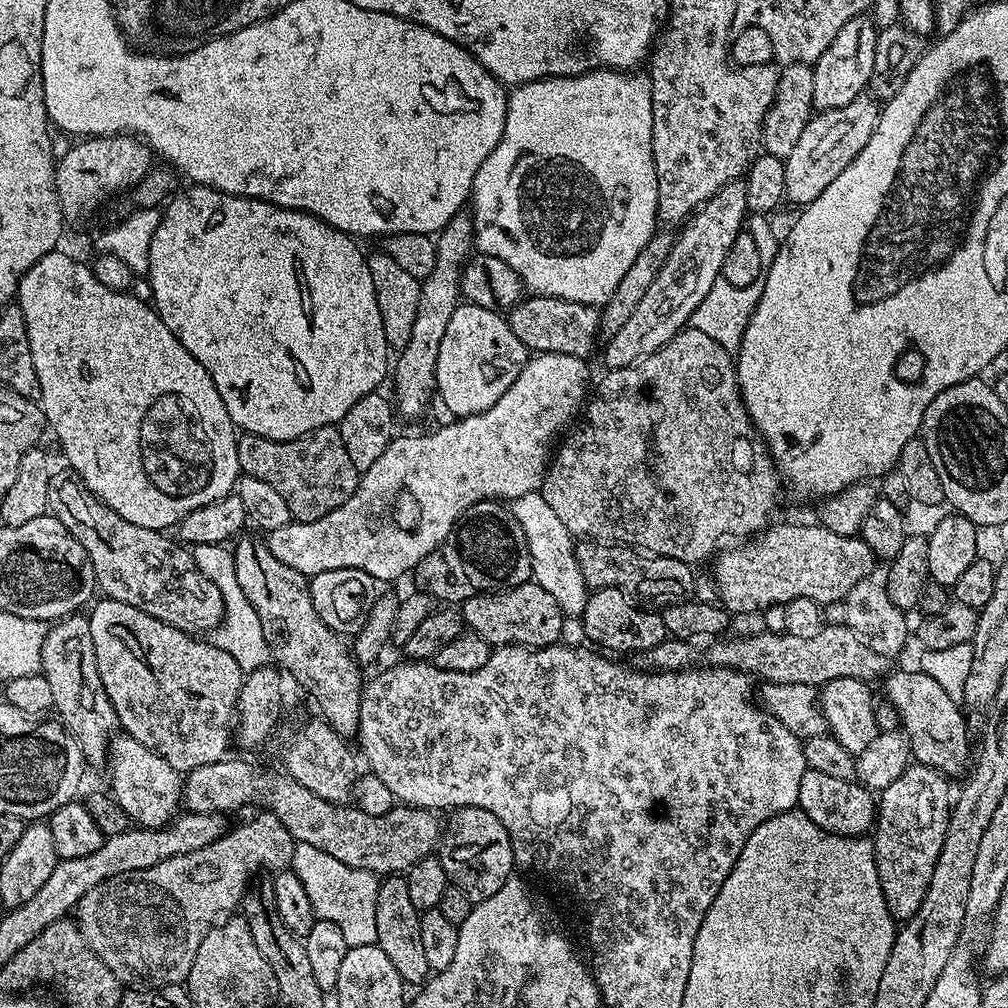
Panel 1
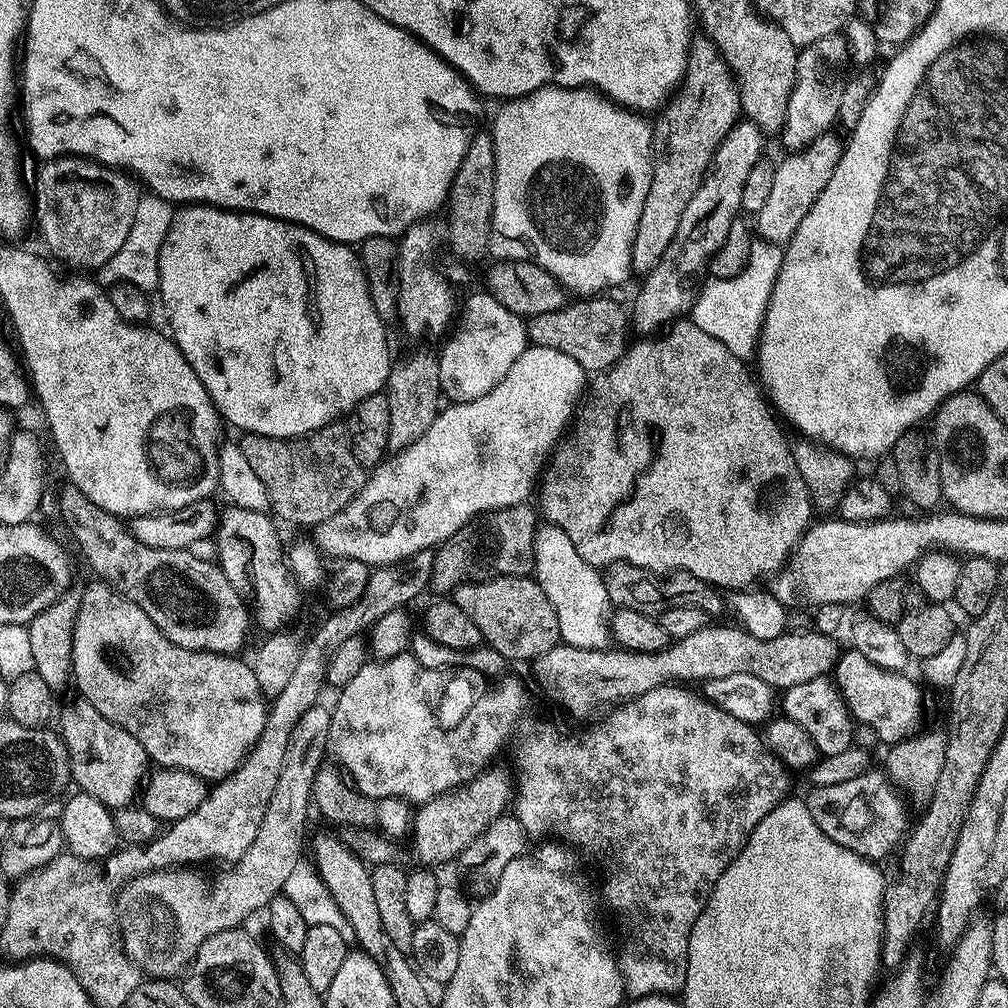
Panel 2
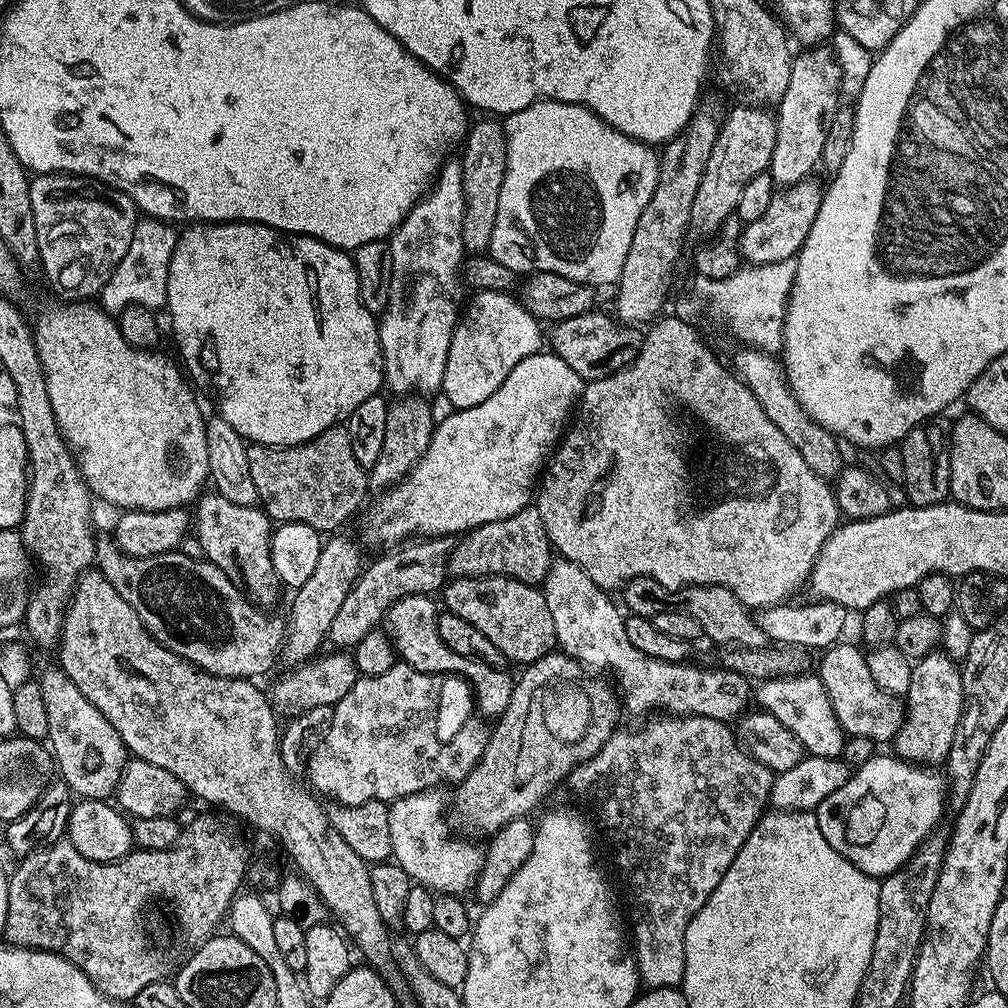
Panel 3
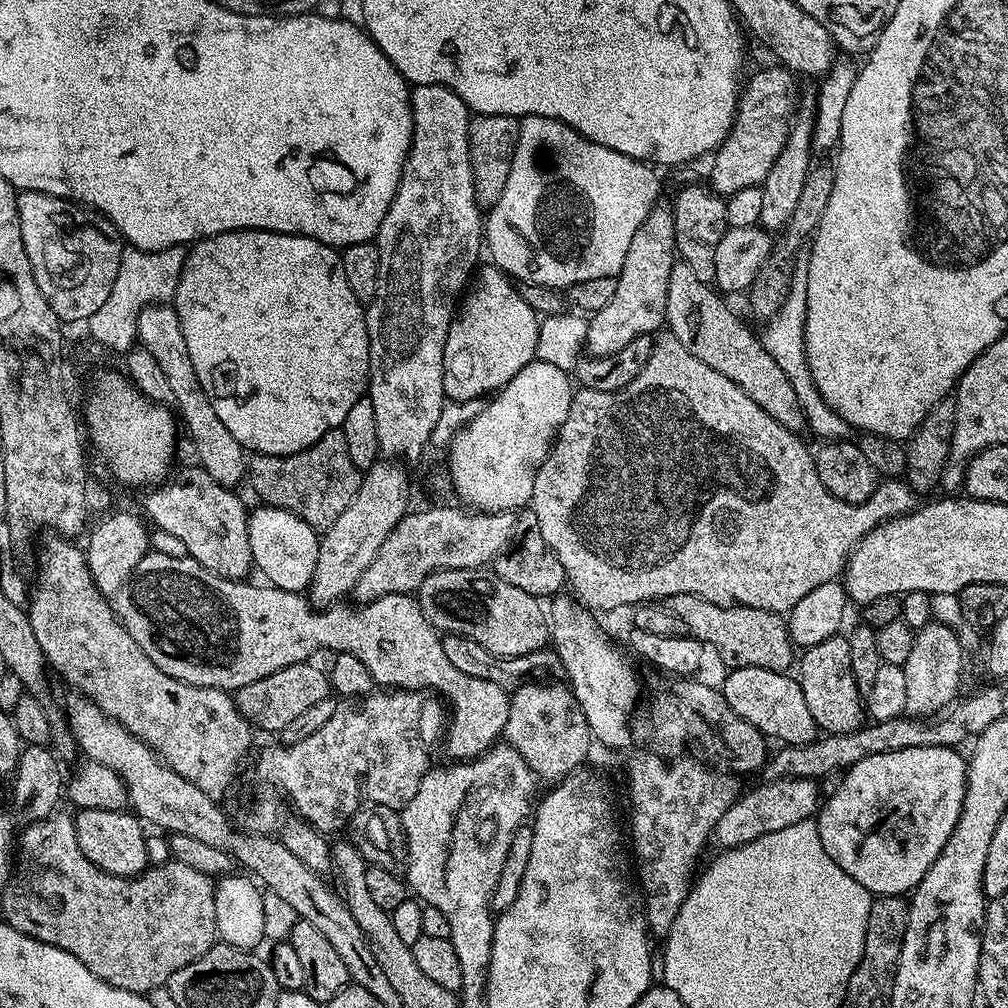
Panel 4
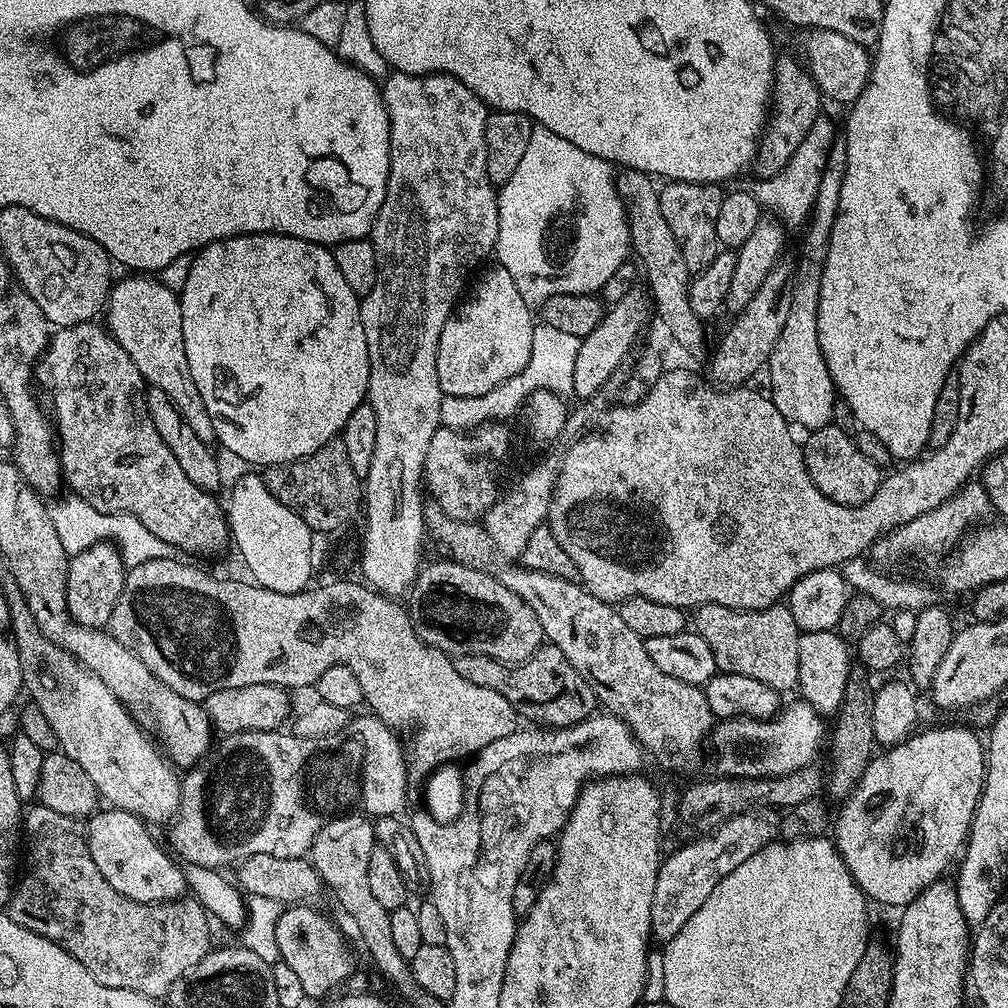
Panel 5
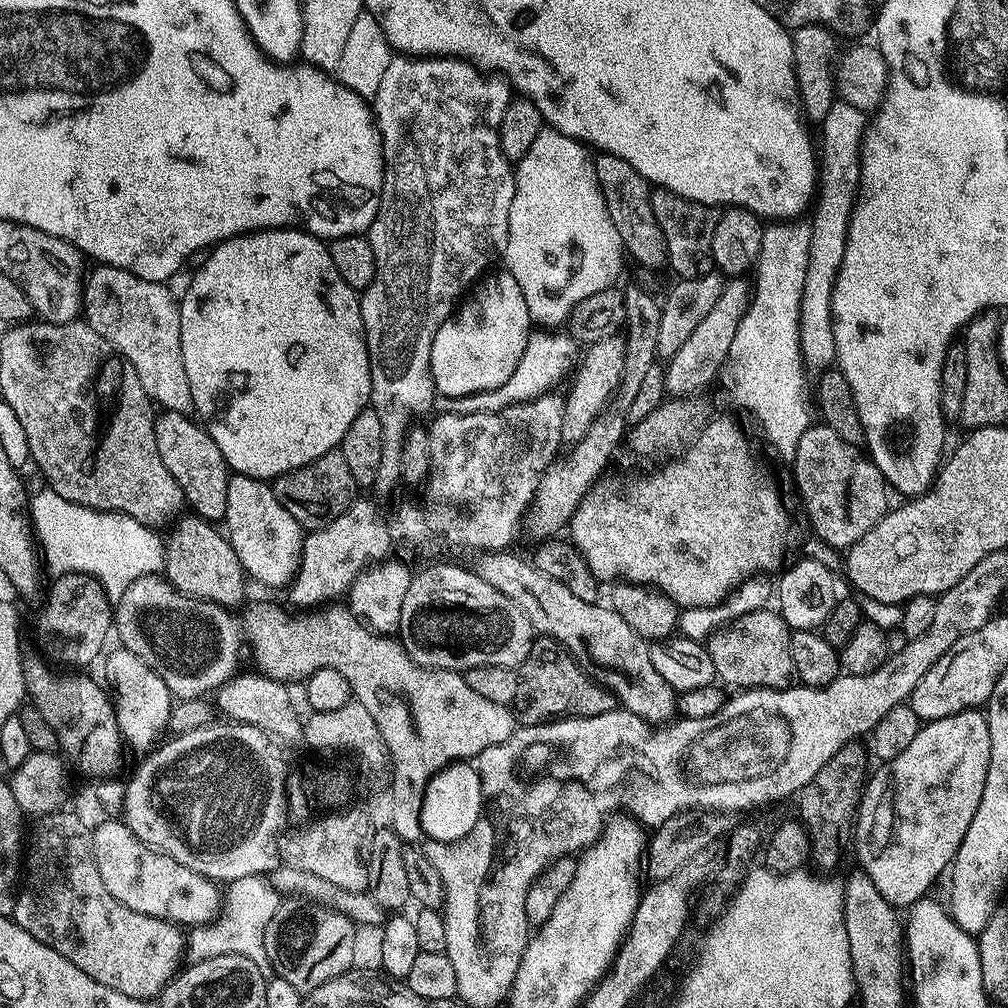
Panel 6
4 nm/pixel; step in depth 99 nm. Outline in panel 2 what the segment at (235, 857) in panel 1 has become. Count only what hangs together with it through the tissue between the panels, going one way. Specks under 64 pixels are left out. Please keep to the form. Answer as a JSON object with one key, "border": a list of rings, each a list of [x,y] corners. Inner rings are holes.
{"border":[[[317,702],[316,705],[313,706],[310,710],[306,710],[306,714],[302,714],[302,718],[300,718],[298,720],[298,726],[294,726],[294,734],[290,734],[290,746],[288,747],[288,753],[286,754],[286,762],[282,766],[282,774],[278,778],[278,786],[274,786],[274,794],[270,794],[270,802],[266,806],[266,814],[262,818],[262,826],[258,826],[258,838],[254,838],[254,842],[250,842],[250,850],[246,850],[246,854],[242,854],[242,856],[240,858],[238,858],[236,861],[234,861],[234,863],[231,866],[228,866],[228,867],[232,867],[232,868],[226,869],[225,872],[222,873],[221,876],[218,877],[217,880],[213,882],[213,884],[211,884],[211,882],[208,881],[207,878],[204,877],[202,873],[194,872],[194,871],[198,871],[198,870],[193,870],[191,867],[188,867],[188,866],[173,866],[171,868],[165,868],[165,869],[163,869],[159,872],[146,872],[146,873],[144,873],[143,876],[134,876],[134,877],[132,877],[131,880],[128,881],[127,884],[123,885],[123,887],[121,887],[119,889],[118,895],[115,897],[115,900],[114,900],[114,912],[115,912],[115,915],[118,917],[118,936],[119,936],[119,939],[122,941],[122,947],[123,947],[124,953],[128,957],[131,958],[132,963],[135,964],[136,967],[140,969],[141,973],[143,973],[143,975],[145,977],[148,977],[148,978],[176,978],[176,975],[178,975],[177,977],[179,977],[181,975],[181,973],[183,973],[185,971],[185,969],[187,969],[188,965],[191,964],[192,959],[195,958],[195,956],[198,954],[198,946],[202,946],[202,942],[206,942],[206,938],[210,938],[211,936],[213,936],[214,934],[218,934],[222,930],[230,930],[231,928],[241,927],[241,925],[243,925],[245,923],[243,920],[246,919],[247,916],[254,915],[255,912],[259,910],[259,908],[260,908],[260,911],[267,909],[269,902],[272,901],[272,899],[274,899],[274,897],[281,895],[281,893],[283,893],[284,887],[286,886],[286,878],[290,878],[290,873],[294,870],[294,866],[298,866],[298,862],[305,855],[305,852],[304,852],[304,827],[306,827],[307,824],[308,824],[308,808],[309,808],[309,812],[310,812],[310,801],[312,799],[312,783],[314,782],[314,778],[316,777],[317,769],[319,769],[322,766],[322,763],[325,761],[325,760],[323,760],[324,752],[325,752],[325,756],[326,756],[326,753],[329,751],[328,727],[330,726],[331,721],[332,721],[331,711],[329,711],[329,709],[327,707],[323,708],[323,703],[320,703],[320,702]]]}

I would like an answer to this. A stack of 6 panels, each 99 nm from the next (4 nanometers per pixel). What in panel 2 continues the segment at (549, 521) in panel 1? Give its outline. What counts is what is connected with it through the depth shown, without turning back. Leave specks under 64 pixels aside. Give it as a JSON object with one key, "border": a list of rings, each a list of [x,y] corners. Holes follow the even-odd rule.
{"border":[[[541,523],[536,529],[534,538],[534,579],[538,586],[550,598],[550,606],[554,606],[554,614],[558,614],[558,630],[561,641],[578,648],[607,648],[610,644],[610,605],[601,569],[596,568],[578,550],[574,550],[574,542],[566,538],[566,534],[556,524]]]}

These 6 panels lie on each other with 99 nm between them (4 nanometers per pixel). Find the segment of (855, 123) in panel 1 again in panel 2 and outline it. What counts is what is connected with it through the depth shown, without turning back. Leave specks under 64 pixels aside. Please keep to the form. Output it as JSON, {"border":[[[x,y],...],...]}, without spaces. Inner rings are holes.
{"border":[[[832,130],[823,132],[818,138],[814,138],[814,142],[810,142],[807,148],[788,154],[784,161],[776,164],[770,199],[754,216],[755,231],[763,239],[772,244],[787,245],[794,230],[798,230],[798,222],[802,222],[802,218],[810,214],[810,206],[814,206],[814,202],[818,202],[818,194],[826,190],[826,182],[830,182],[830,174],[834,174],[834,166],[838,166],[846,147],[845,141],[840,141],[834,133]]]}

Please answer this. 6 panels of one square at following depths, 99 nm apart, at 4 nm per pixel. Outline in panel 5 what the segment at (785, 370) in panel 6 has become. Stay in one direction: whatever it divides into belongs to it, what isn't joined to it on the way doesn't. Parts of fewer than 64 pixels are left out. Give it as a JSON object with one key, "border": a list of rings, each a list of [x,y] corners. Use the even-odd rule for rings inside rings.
{"border":[[[821,114],[817,117],[784,169],[772,179],[760,178],[756,180],[756,185],[751,185],[752,197],[760,203],[761,209],[768,211],[769,208],[772,211],[769,213],[772,213],[785,229],[799,229],[812,215],[814,198],[818,194],[819,184],[822,183],[822,170],[826,170],[826,158],[830,158],[830,150],[838,138],[838,124],[827,120],[826,116]]]}

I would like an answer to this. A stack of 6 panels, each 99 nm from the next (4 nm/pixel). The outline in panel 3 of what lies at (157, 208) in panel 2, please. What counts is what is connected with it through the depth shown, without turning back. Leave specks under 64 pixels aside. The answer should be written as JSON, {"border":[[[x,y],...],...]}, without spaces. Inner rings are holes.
{"border":[[[151,218],[137,221],[129,249],[100,293],[100,304],[105,311],[116,314],[132,304],[153,310],[163,309],[167,305],[170,258],[173,257],[179,236],[179,231],[173,228],[167,221]]]}

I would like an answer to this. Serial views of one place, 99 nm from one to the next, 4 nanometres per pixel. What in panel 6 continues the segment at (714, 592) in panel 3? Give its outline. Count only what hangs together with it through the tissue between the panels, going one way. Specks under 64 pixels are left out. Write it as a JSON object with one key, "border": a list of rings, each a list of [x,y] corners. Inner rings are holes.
{"border":[[[765,606],[729,620],[707,637],[706,647],[714,662],[716,680],[732,690],[790,688],[797,679],[794,654],[790,650],[793,629],[779,611]]]}

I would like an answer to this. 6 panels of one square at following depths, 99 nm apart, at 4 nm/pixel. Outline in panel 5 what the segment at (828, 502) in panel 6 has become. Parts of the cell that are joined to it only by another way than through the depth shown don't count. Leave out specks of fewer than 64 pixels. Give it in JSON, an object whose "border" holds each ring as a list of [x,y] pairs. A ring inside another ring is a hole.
{"border":[[[833,422],[807,433],[808,441],[805,439],[802,444],[804,465],[810,478],[814,478],[814,486],[818,486],[826,498],[856,508],[859,504],[865,504],[874,490],[878,490],[882,468],[866,458],[863,447],[856,445],[839,426],[839,423]]]}

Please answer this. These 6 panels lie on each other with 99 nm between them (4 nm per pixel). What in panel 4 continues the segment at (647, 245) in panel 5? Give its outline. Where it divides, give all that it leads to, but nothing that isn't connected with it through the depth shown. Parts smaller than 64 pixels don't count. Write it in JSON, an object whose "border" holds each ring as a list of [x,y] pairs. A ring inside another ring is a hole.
{"border":[[[677,262],[672,267],[670,286],[666,290],[666,321],[667,331],[694,358],[706,362],[710,370],[718,370],[730,382],[734,382],[766,414],[770,414],[791,432],[800,434],[805,431],[806,425],[802,406],[798,402],[798,394],[794,394],[794,386],[790,386],[790,378],[779,368],[778,362],[770,358],[770,350],[766,350],[763,339],[756,336],[732,313],[732,308],[724,300],[725,297],[712,284],[703,284],[683,262]]]}

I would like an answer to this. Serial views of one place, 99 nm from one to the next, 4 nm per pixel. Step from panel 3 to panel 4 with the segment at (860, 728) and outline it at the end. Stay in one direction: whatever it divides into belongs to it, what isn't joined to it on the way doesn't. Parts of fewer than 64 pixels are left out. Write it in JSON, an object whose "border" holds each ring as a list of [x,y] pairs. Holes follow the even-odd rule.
{"border":[[[837,634],[818,642],[818,646],[803,649],[798,679],[802,694],[806,694],[806,706],[814,714],[817,729],[830,736],[846,736],[858,730],[866,720],[866,704],[854,682],[850,670],[850,646],[843,635]]]}

